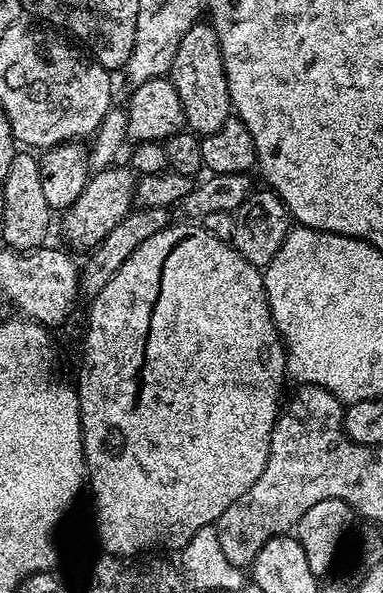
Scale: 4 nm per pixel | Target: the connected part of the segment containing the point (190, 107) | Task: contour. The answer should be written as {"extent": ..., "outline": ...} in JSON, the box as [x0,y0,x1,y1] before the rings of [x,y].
{"extent":[167,21,233,137],"outline":[[[198,21],[187,29],[187,33],[183,33],[183,41],[179,41],[179,49],[175,49],[167,78],[175,85],[175,93],[179,93],[185,126],[193,134],[204,137],[215,133],[215,129],[219,129],[219,125],[231,117],[233,102],[229,96],[219,37],[212,22]]]}

